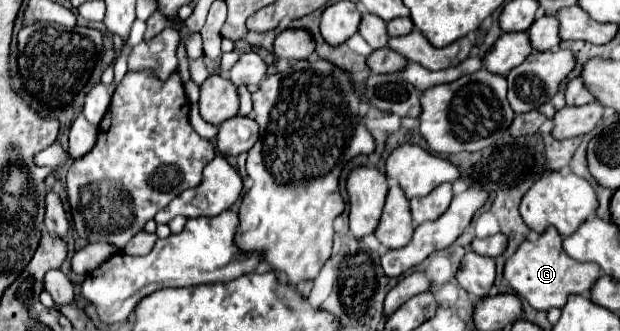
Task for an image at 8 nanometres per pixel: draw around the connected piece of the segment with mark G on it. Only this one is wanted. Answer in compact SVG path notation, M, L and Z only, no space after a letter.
M548 227L536 243L528 239L522 241L516 253L510 259L506 259L504 265L504 279L520 297L524 297L538 311L564 307L568 295L586 293L598 277L600 267L596 267L596 263L580 263L564 253L562 237L554 227Z

